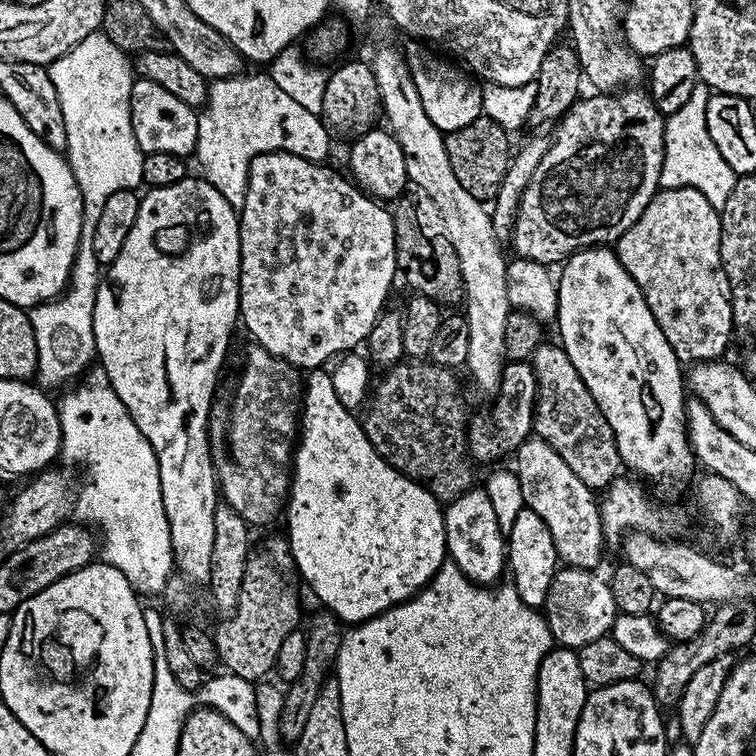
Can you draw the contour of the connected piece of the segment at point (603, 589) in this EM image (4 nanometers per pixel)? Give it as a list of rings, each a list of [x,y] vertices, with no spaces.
[[[564,566],[557,571],[553,578],[553,584],[549,588],[548,597],[542,607],[542,615],[548,621],[552,639],[559,647],[579,650],[582,646],[586,646],[586,642],[594,642],[594,638],[602,638],[611,633],[618,613],[608,580],[600,577],[600,574],[599,571],[590,568]]]

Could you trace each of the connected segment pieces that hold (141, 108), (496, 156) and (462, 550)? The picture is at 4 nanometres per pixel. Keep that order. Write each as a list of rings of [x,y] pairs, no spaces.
[[[139,78],[133,79],[130,90],[130,118],[134,138],[144,153],[161,152],[185,158],[191,157],[196,150],[198,138],[197,109],[186,106],[174,94],[162,90],[158,82]]]
[[[482,114],[470,126],[462,126],[462,130],[454,130],[445,135],[446,154],[450,158],[450,167],[462,187],[470,190],[474,198],[491,202],[496,199],[498,190],[502,186],[502,178],[506,178],[508,165],[512,163],[514,155],[513,145],[508,145],[510,132],[496,121]]]
[[[484,486],[470,487],[458,498],[447,501],[444,533],[451,563],[456,564],[466,578],[481,586],[492,586],[501,579],[499,576],[503,572],[505,575],[506,536],[498,524],[493,503]]]

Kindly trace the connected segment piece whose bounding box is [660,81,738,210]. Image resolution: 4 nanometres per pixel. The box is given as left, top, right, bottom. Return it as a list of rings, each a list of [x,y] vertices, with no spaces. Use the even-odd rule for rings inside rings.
[[[698,81],[684,106],[667,117],[660,185],[663,188],[694,188],[704,194],[706,200],[719,210],[724,208],[726,200],[733,192],[738,174],[719,153],[706,129],[706,106],[711,95],[711,89]]]

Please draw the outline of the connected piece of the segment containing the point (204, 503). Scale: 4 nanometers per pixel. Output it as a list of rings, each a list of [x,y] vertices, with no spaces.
[[[186,178],[182,182],[174,182],[174,186],[148,188],[140,196],[138,218],[134,218],[134,230],[126,237],[126,246],[122,246],[122,254],[107,265],[106,275],[100,281],[98,298],[94,302],[94,342],[99,367],[106,370],[106,378],[110,378],[110,386],[118,398],[122,398],[122,406],[130,410],[130,418],[134,418],[134,426],[138,426],[143,440],[150,442],[154,454],[158,458],[158,478],[162,486],[162,506],[166,510],[166,522],[170,526],[170,542],[172,558],[179,575],[193,582],[207,581],[212,569],[214,554],[214,510],[218,503],[217,461],[212,460],[212,444],[210,439],[210,417],[212,399],[216,396],[216,379],[220,376],[220,367],[228,356],[228,343],[232,340],[232,327],[237,327],[240,314],[240,218],[238,212],[231,208],[229,202],[204,178],[192,180]]]

